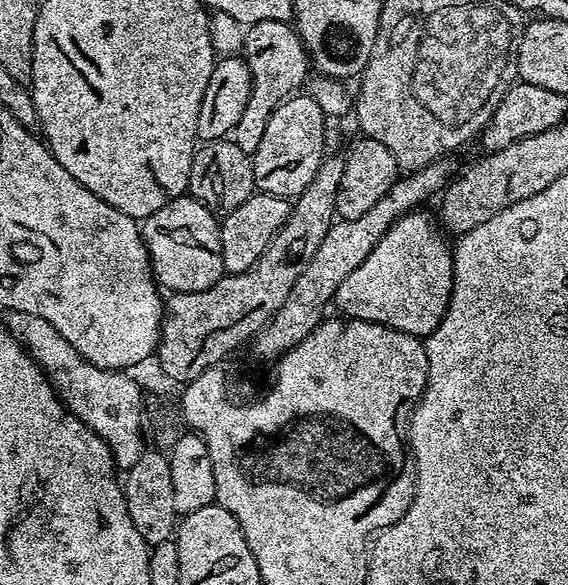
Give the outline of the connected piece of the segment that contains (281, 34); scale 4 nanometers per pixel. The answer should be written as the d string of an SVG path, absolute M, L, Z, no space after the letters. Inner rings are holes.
M258 21L245 28L242 39L243 58L249 65L251 95L244 113L234 126L232 138L245 153L252 155L264 137L265 126L271 113L283 99L299 92L308 73L310 74L309 55L306 44L298 36L297 30L288 21Z

